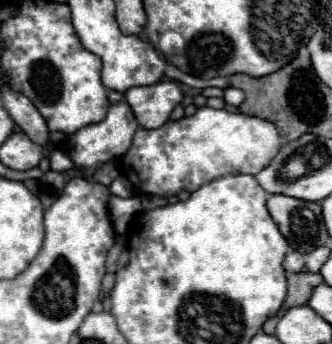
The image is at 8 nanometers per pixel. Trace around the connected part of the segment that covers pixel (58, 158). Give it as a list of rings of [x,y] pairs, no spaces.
[[[53,150],[49,155],[50,168],[54,171],[64,172],[75,168],[75,164],[70,159],[70,156],[60,150]]]

